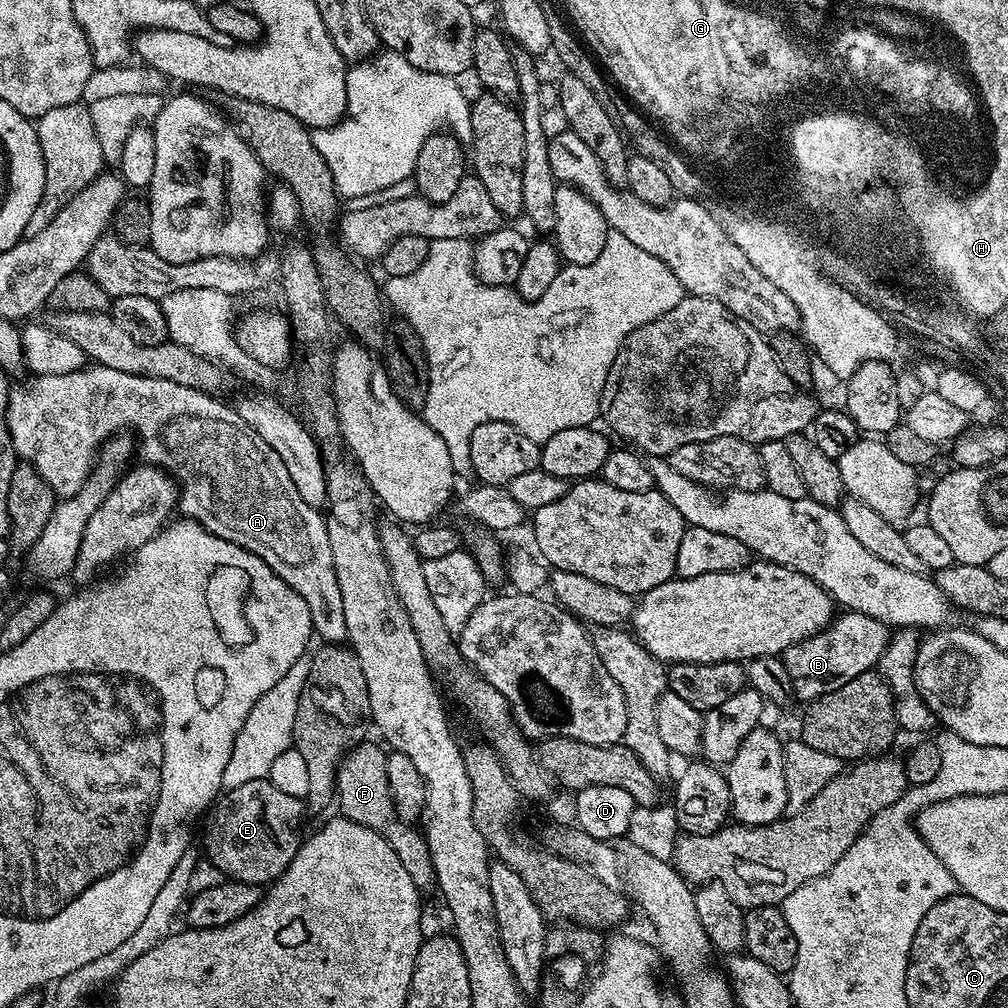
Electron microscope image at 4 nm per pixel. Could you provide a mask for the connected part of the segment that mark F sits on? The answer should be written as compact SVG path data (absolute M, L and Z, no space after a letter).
M371 742L357 744L341 760L340 768L336 771L335 807L340 807L339 815L374 830L382 839L387 840L394 854L398 854L398 862L406 866L406 874L410 874L410 882L414 882L416 888L431 889L436 875L428 843L425 842L423 831L419 827L405 824L396 813L390 782L386 778L386 752L379 743L377 744Z

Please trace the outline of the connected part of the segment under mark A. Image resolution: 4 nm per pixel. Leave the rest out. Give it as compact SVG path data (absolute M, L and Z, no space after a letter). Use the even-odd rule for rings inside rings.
M93 363L91 366L82 367L66 374L46 374L45 376L36 376L31 379L26 381L25 384L18 385L17 388L15 385L8 393L8 409L6 410L8 433L12 439L12 445L14 446L17 457L21 461L31 464L32 469L51 486L52 491L56 493L57 497L67 498L78 494L78 490L84 485L89 472L94 467L94 457L97 455L98 449L113 433L117 430L132 430L128 428L137 428L140 431L140 440L138 436L139 459L145 464L154 464L163 468L165 472L174 477L176 483L180 486L179 511L187 519L198 521L205 530L213 532L218 538L234 542L238 546L242 546L246 551L254 553L258 558L262 558L266 562L266 566L270 566L270 570L274 570L274 574L278 574L282 578L282 582L286 582L286 586L290 586L302 597L306 602L306 606L310 606L312 630L319 639L321 636L321 641L338 645L343 645L347 641L348 631L346 630L344 611L342 610L342 594L339 590L339 584L336 581L334 554L330 550L330 538L328 537L328 525L325 517L317 509L307 504L302 499L302 494L298 494L298 486L294 486L294 482L290 479L290 474L286 470L286 466L282 466L282 458L278 458L278 450L274 450L274 446L268 445L263 440L262 434L258 434L258 430L251 428L237 414L235 407L231 403L223 404L222 401L215 400L215 395L199 392L196 388L182 386L178 382L172 382L166 378L139 376L138 374L123 372L122 370L114 370L110 366L98 363Z

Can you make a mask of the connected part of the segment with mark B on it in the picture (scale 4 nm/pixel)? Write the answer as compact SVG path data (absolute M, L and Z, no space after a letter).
M841 611L821 632L783 652L782 659L795 699L807 702L822 694L830 694L830 690L846 686L850 678L858 678L858 674L873 671L880 663L889 635L888 625L861 612Z

